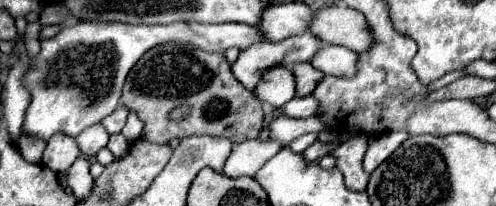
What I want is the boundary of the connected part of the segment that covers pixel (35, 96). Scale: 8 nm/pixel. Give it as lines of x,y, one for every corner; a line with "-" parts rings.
176,21
172,25
130,25
130,23
76,23
64,27
56,37
42,41
42,49
36,59
30,59
28,73
24,75
24,87
30,91
32,101
26,111
24,119
24,131
30,135
38,135
42,139
48,139
54,133
66,133
68,137
76,137
86,127
100,123
106,115
110,115
122,93
124,79
132,65
142,57
144,51
164,45
164,43
186,43
196,45
196,49
204,49
208,53
222,53
228,47
246,49
252,43
262,41
260,31
246,23
222,23
222,25
200,25
200,23
182,23

